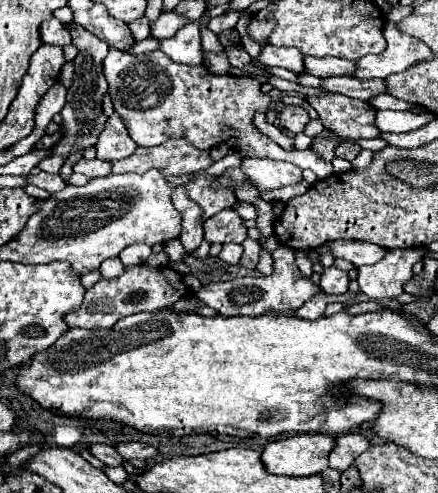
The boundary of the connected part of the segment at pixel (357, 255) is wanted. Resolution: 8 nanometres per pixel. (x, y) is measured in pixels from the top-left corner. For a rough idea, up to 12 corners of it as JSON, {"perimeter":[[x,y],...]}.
{"perimeter":[[336,240],[328,244],[334,258],[354,266],[374,264],[386,250],[370,242]]}

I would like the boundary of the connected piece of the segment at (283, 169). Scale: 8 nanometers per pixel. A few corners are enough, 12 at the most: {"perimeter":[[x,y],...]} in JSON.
{"perimeter":[[242,160],[242,172],[260,192],[302,180],[290,162]]}

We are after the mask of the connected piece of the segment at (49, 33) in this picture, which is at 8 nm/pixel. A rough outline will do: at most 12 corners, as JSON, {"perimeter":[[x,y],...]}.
{"perimeter":[[56,18],[40,24],[44,44],[68,46],[70,32]]}

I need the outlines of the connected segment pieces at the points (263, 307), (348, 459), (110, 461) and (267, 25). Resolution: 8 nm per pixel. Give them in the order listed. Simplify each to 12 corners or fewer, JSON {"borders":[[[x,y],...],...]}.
{"borders":[[[272,252],[270,278],[202,286],[196,296],[220,316],[298,310],[322,292],[294,260]],[[342,434],[328,458],[330,468],[348,470],[370,442],[362,434]],[[92,444],[90,452],[106,466],[124,458],[108,444]],[[252,18],[248,30],[256,42],[266,46],[274,20]]]}

